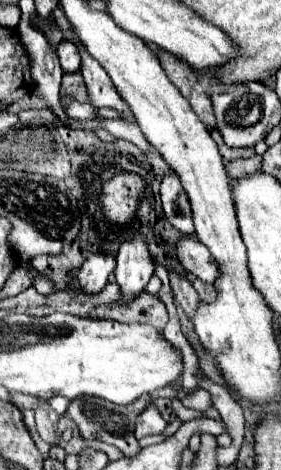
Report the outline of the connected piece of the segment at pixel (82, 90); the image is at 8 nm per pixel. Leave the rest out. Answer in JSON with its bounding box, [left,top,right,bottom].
[60,74,88,102]

